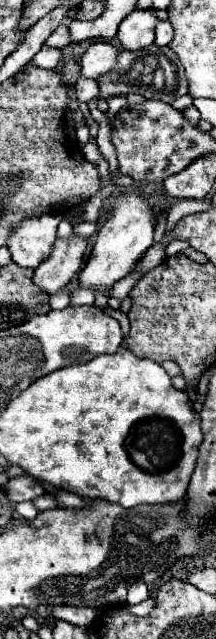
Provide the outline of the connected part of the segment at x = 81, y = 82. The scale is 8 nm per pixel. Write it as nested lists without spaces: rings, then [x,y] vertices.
[[[79,78],[77,86],[75,86],[75,98],[79,102],[89,102],[91,98],[95,98],[99,94],[99,86],[95,80],[87,80],[87,78]]]

